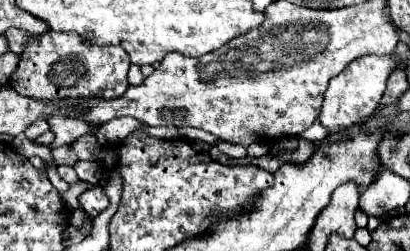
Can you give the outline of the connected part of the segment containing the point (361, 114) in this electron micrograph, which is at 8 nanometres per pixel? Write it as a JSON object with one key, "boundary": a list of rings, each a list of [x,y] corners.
{"boundary":[[[366,55],[354,59],[342,73],[338,73],[324,95],[324,105],[320,111],[320,123],[332,133],[338,131],[340,127],[348,127],[352,123],[360,123],[368,115],[372,115],[382,99],[382,93],[386,89],[386,79],[394,67],[394,57],[392,55]]]}

